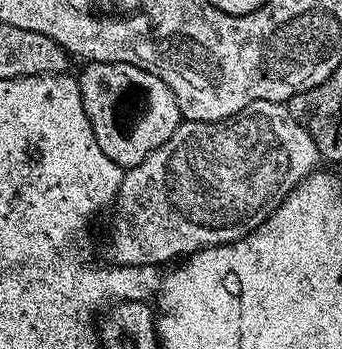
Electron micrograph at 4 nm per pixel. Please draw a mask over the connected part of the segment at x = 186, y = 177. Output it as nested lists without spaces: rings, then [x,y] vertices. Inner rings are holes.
[[[255,100],[222,122],[187,122],[175,128],[171,140],[138,166],[128,167],[121,179],[117,201],[112,207],[109,254],[118,266],[155,266],[172,263],[208,246],[231,244],[246,238],[304,178],[318,169],[315,140],[295,124],[288,105]]]

